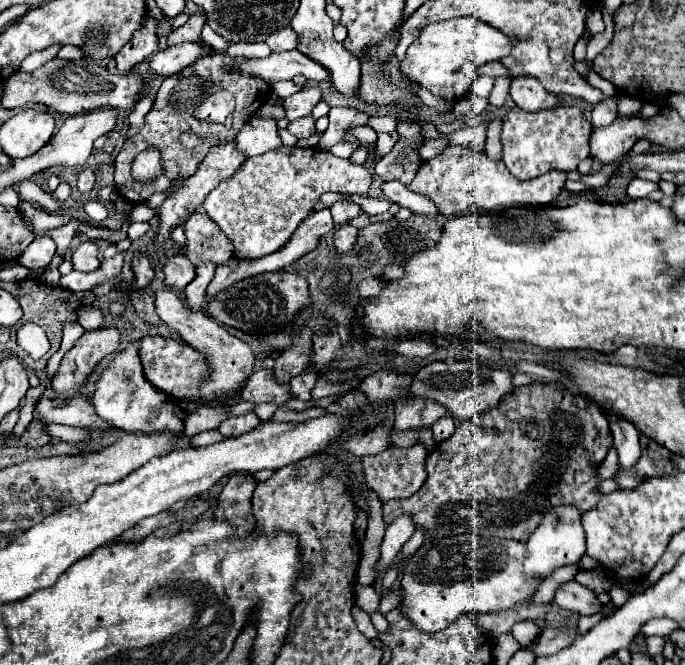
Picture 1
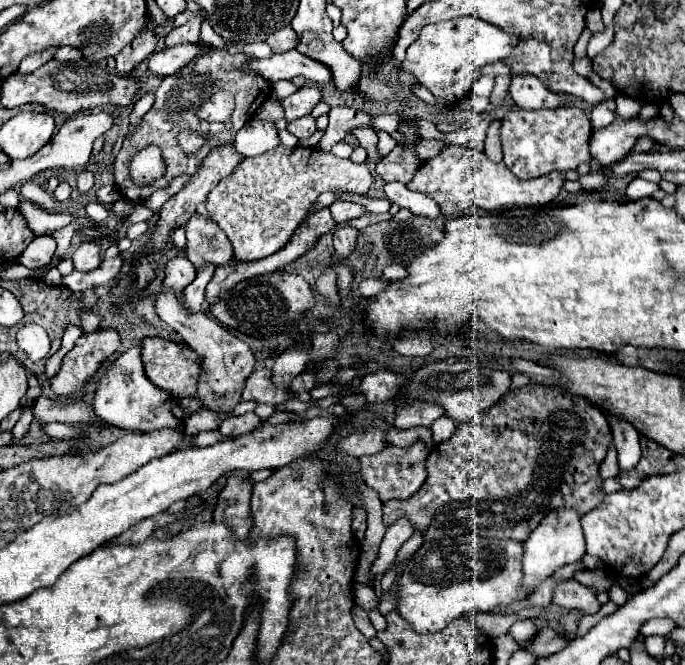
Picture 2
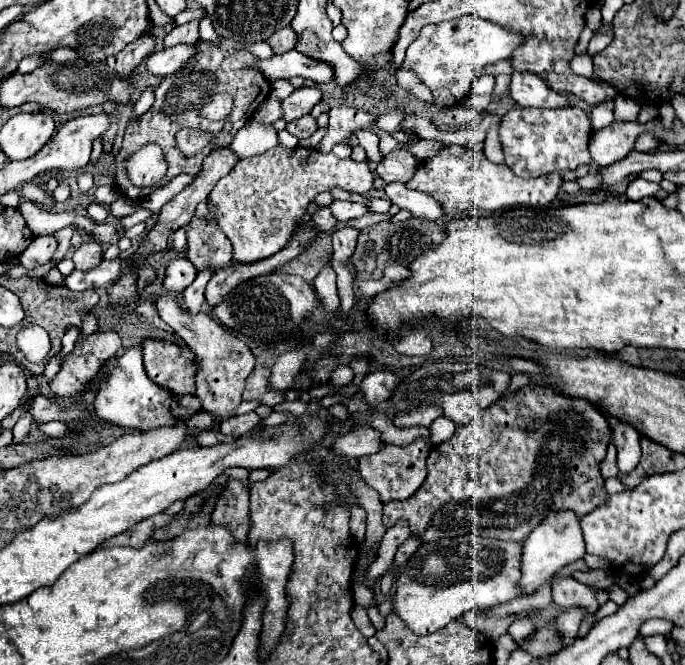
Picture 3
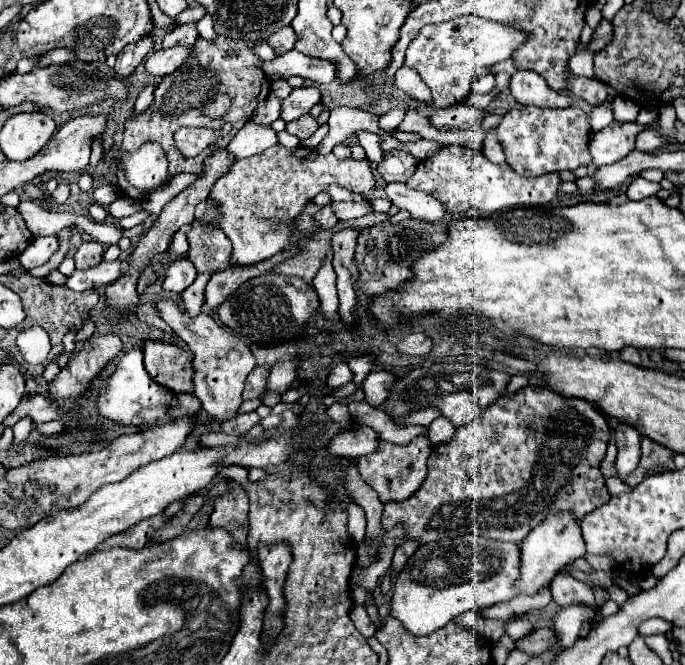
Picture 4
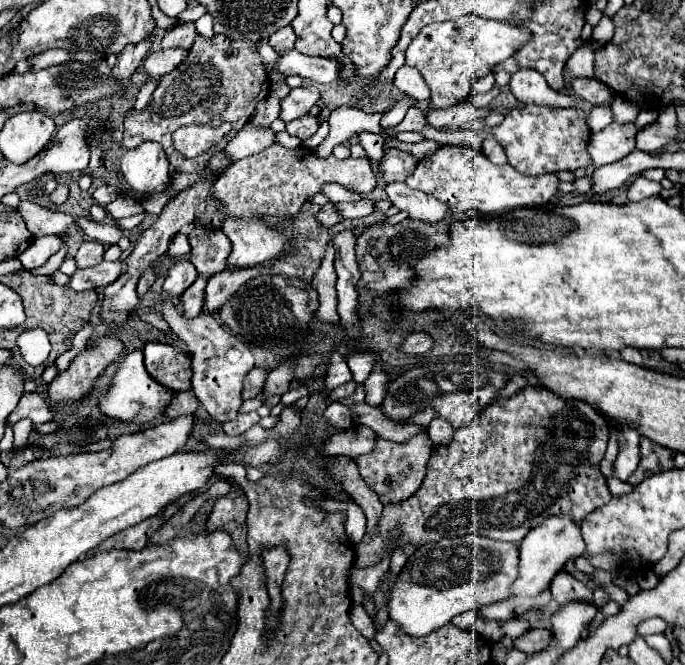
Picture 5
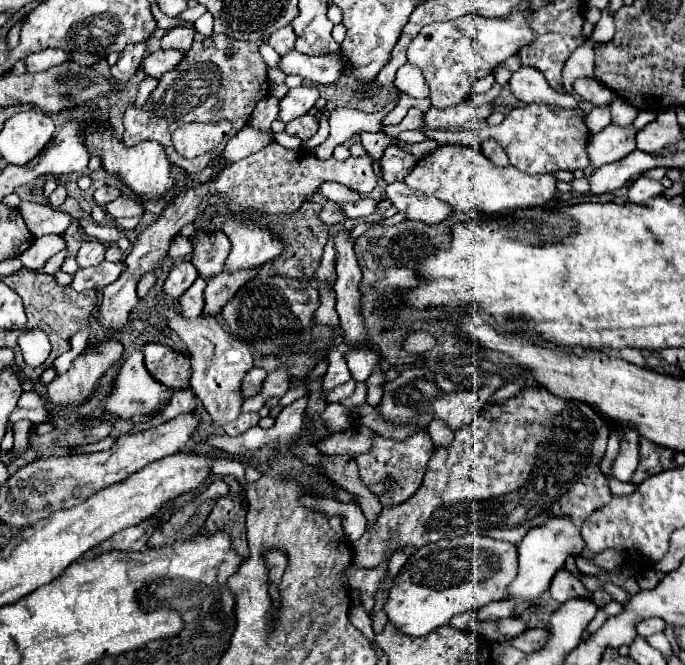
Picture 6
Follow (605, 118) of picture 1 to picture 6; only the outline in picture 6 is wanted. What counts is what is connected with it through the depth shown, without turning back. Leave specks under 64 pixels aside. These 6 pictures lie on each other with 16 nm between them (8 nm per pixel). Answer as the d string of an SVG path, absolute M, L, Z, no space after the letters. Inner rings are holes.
M608 106L592 108L592 112L586 116L586 124L588 124L588 130L590 130L592 134L604 130L610 122L612 122L612 118L610 118L610 110L608 110Z

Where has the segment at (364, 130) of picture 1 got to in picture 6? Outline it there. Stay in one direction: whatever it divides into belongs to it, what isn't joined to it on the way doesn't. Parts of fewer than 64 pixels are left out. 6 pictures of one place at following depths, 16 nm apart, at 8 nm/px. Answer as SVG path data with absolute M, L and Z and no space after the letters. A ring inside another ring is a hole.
M362 132L362 134L360 134L360 144L364 146L364 150L366 150L366 154L368 154L368 156L376 158L376 162L382 158L384 148L386 148L386 144L388 144L388 140L390 140L390 136L386 136L384 132L378 132L378 134Z

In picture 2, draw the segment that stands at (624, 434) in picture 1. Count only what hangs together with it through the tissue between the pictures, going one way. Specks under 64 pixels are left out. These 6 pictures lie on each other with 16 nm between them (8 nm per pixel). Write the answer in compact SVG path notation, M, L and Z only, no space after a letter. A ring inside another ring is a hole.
M610 418L610 430L614 436L614 446L618 450L620 470L632 470L640 460L640 434L638 430L620 418Z

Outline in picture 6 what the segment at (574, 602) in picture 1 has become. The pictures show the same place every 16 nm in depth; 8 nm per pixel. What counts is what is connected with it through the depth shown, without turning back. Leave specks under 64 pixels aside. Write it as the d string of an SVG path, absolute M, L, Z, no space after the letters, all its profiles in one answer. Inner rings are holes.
M562 568L554 576L552 586L550 586L550 594L558 604L564 604L572 598L592 598L592 592L576 576L572 576L566 568Z

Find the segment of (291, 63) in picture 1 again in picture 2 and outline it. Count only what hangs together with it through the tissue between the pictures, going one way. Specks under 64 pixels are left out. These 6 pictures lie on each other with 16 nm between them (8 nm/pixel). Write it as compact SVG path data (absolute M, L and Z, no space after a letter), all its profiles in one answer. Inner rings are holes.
M288 50L282 54L272 54L270 58L264 58L264 60L246 62L242 70L262 76L270 84L278 80L292 80L294 76L304 76L306 80L312 80L318 84L332 80L332 72L328 72L328 68L324 68L322 64L316 64L316 60L310 60L298 50Z

